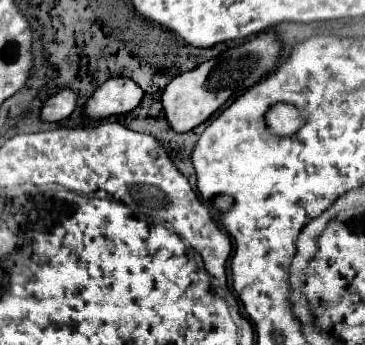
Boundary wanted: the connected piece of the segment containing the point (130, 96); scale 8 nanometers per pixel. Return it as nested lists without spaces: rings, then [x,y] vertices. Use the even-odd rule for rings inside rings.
[[[111,77],[103,85],[99,85],[93,95],[85,101],[83,117],[85,119],[105,119],[109,115],[129,113],[139,105],[143,91],[131,79]]]

